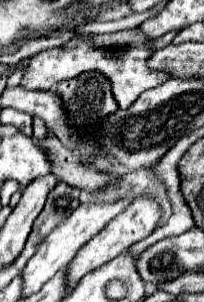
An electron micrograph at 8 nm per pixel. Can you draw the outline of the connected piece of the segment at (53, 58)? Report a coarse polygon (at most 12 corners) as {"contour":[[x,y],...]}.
{"contour":[[88,40],[36,54],[20,80],[50,90],[84,72],[110,80],[120,108],[170,80],[150,48]]}

